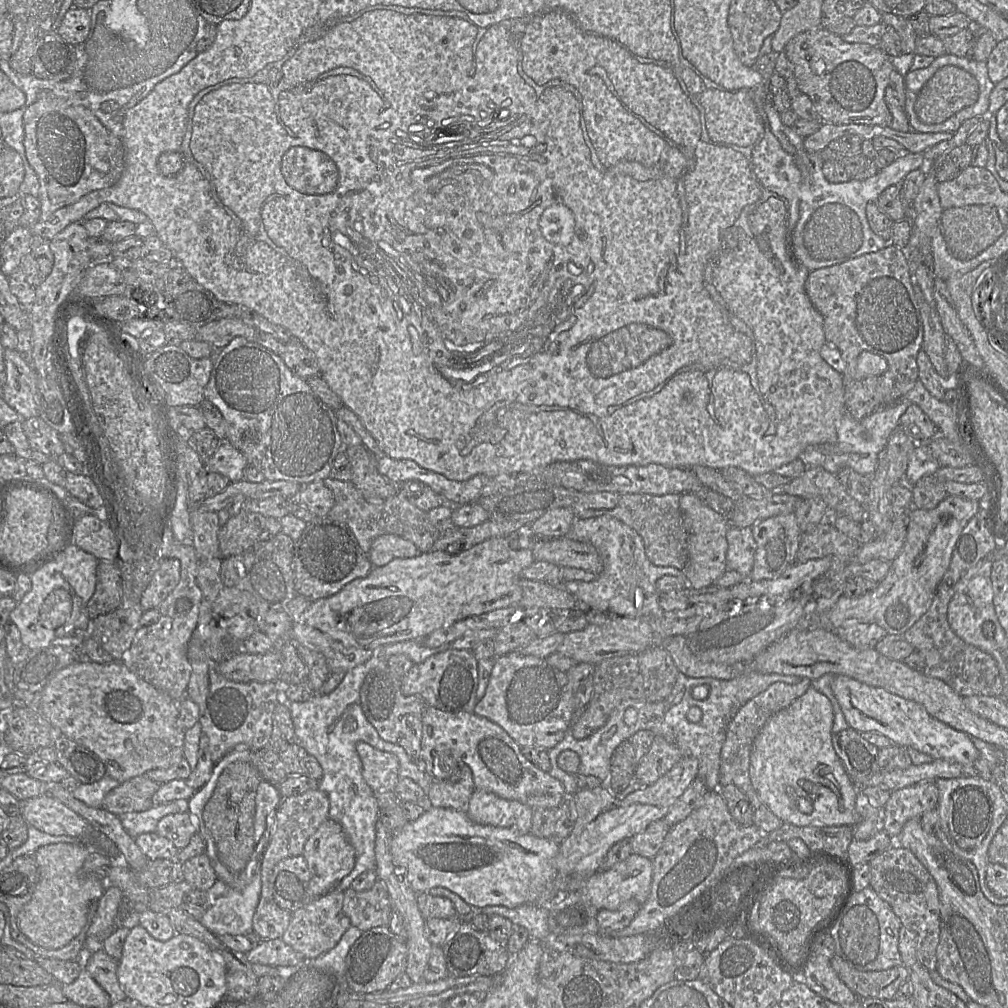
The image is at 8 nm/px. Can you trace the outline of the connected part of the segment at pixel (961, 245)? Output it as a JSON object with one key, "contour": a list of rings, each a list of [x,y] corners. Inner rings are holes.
{"contour":[[[988,204],[944,209],[940,220],[940,228],[951,254],[962,261],[970,260],[979,255],[995,243],[1006,229],[1000,221],[997,208]]]}

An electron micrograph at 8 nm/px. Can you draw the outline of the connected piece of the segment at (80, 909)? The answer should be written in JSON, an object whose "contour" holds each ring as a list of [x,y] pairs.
{"contour":[[[57,843],[40,847],[34,853],[38,882],[30,901],[17,916],[19,930],[33,944],[57,950],[81,932],[90,903],[98,901],[109,886],[106,880],[85,869],[84,863],[91,850],[84,843]]]}

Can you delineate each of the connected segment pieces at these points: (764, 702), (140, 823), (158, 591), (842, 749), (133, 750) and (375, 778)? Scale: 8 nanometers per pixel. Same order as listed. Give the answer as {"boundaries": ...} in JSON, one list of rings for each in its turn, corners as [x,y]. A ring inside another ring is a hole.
{"boundaries":[[[[802,678],[800,682],[795,684],[786,684],[783,682],[772,684],[764,692],[740,707],[728,725],[726,740],[720,753],[719,787],[733,784],[747,796],[753,808],[753,824],[764,834],[769,834],[780,828],[783,822],[760,800],[751,783],[749,767],[753,743],[767,720],[802,696],[810,687],[811,680],[809,678]]],[[[176,800],[153,806],[146,811],[125,813],[118,817],[127,833],[135,839],[140,834],[155,832],[158,822],[163,817],[182,812],[188,812],[187,800]]],[[[175,558],[164,559],[153,574],[152,579],[138,600],[138,607],[147,611],[158,606],[177,586],[180,580],[180,561]]],[[[848,727],[832,733],[832,745],[855,785],[866,783],[882,770],[877,761],[879,748],[866,741],[857,730]]],[[[80,659],[79,661],[59,670],[51,678],[51,680],[47,683],[43,690],[39,711],[43,715],[43,717],[50,723],[50,725],[55,729],[56,733],[59,733],[75,741],[79,745],[84,746],[93,753],[95,753],[103,762],[106,770],[106,775],[114,778],[120,783],[123,783],[137,776],[142,776],[147,771],[153,769],[169,768],[170,766],[179,763],[184,758],[183,748],[185,731],[181,730],[177,726],[178,702],[174,701],[167,694],[159,691],[151,684],[144,681],[142,678],[133,674],[122,663],[122,661],[114,660],[109,663],[100,664],[89,661],[87,659]]],[[[358,742],[356,750],[362,762],[363,778],[371,789],[375,792],[393,791],[400,780],[397,756],[365,742]]]]}

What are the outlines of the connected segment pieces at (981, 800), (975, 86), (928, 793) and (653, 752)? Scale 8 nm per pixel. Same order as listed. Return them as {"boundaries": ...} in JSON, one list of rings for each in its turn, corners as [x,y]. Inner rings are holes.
{"boundaries":[[[[959,788],[952,794],[947,813],[950,835],[961,849],[972,850],[986,837],[991,816],[991,801],[983,789]]],[[[944,66],[938,69],[918,93],[914,110],[925,124],[939,124],[955,115],[963,108],[975,104],[979,97],[979,83],[966,70],[957,66]]],[[[922,781],[892,791],[883,808],[882,830],[893,839],[900,835],[905,823],[938,806],[939,790],[935,781]]],[[[654,736],[649,751],[636,764],[634,778],[641,787],[654,784],[683,758],[678,747]]]]}

